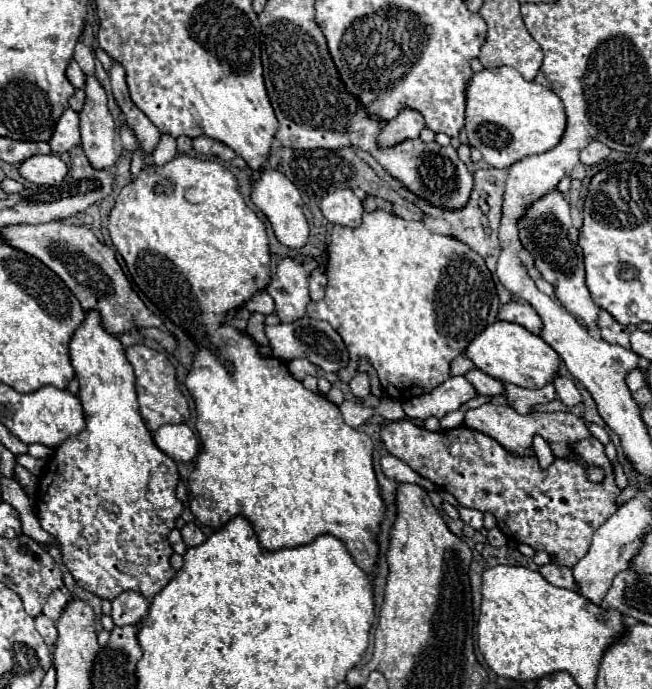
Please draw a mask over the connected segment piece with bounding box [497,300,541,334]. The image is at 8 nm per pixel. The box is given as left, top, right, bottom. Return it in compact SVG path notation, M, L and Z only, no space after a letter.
M511 300L511 302L503 304L501 310L499 310L497 320L507 320L507 322L521 324L529 332L533 332L533 334L539 334L541 332L541 322L539 322L539 316L535 314L535 310L531 310L531 306L521 304L517 300Z

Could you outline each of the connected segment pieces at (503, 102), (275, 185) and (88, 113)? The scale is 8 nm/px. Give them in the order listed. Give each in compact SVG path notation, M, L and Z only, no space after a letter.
M483 68L467 82L465 132L469 146L477 148L483 154L483 160L493 168L509 168L525 156L555 148L563 130L565 110L561 98L537 82L527 82L515 68Z
M263 170L259 180L253 182L251 200L267 216L267 220L273 226L273 232L275 232L277 240L283 246L287 246L287 248L301 248L301 246L307 244L307 240L309 240L309 224L307 224L305 214L303 214L301 194L299 194L297 186L291 180L287 180L277 170Z
M87 76L87 84L85 84L85 106L81 110L81 148L89 160L89 164L95 168L95 170L105 170L105 168L111 168L117 160L117 154L115 154L115 148L113 148L113 140L115 140L115 124L113 124L113 118L109 114L109 108L107 108L107 94L103 90L103 86L97 82L95 76Z

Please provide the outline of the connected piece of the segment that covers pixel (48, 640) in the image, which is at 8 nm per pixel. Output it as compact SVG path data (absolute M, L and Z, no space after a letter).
M37 616L35 618L35 628L37 628L37 632L43 636L43 640L45 640L45 644L47 646L53 646L55 642L57 642L57 628L55 628L55 622L53 620L49 620L47 616Z

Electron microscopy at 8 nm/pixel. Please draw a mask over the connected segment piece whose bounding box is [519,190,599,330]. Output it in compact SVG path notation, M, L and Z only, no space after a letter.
M551 190L547 196L537 200L531 210L527 210L527 214L521 218L519 236L525 250L535 258L535 268L555 288L557 300L589 330L595 330L599 320L599 308L591 300L591 294L585 286L583 250L577 248L577 230L571 224L569 202L565 200L565 196L557 190Z

